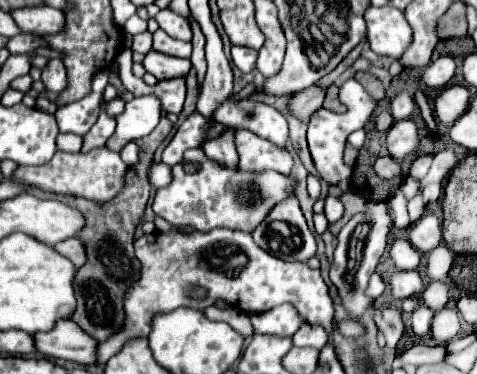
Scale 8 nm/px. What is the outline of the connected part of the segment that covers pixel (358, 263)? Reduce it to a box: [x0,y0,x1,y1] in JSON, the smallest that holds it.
[329,202,391,318]

